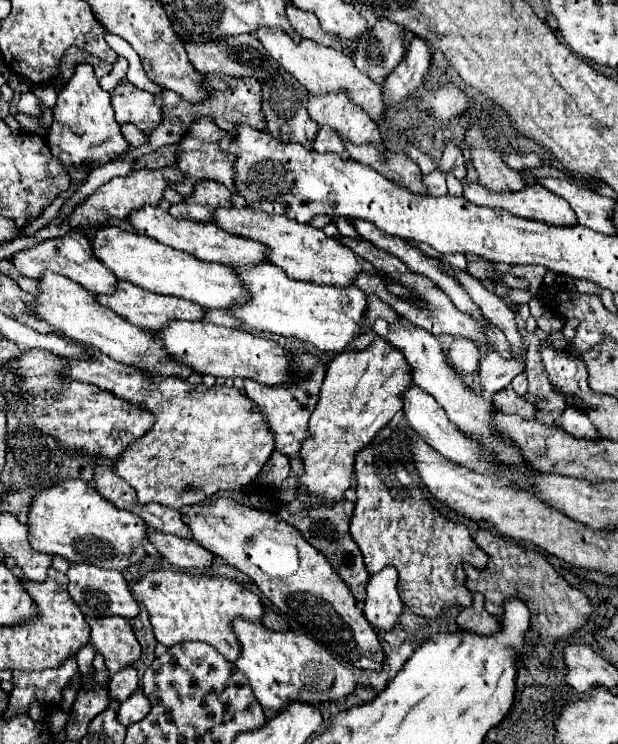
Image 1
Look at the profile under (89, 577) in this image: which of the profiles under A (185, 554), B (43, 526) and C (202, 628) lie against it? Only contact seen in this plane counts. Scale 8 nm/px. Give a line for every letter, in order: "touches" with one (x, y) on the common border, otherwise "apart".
A: apart
B: touches (97, 566)
C: touches (133, 595)

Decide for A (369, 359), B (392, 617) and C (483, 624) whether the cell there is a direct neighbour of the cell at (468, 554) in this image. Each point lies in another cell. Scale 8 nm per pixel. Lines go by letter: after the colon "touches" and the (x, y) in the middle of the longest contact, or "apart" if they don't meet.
A: touches (354, 461)
B: touches (396, 583)
C: touches (470, 605)

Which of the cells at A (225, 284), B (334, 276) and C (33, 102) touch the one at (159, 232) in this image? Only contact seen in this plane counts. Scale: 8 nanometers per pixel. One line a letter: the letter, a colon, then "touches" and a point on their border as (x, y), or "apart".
A: touches (183, 251)
B: touches (245, 237)
C: apart

